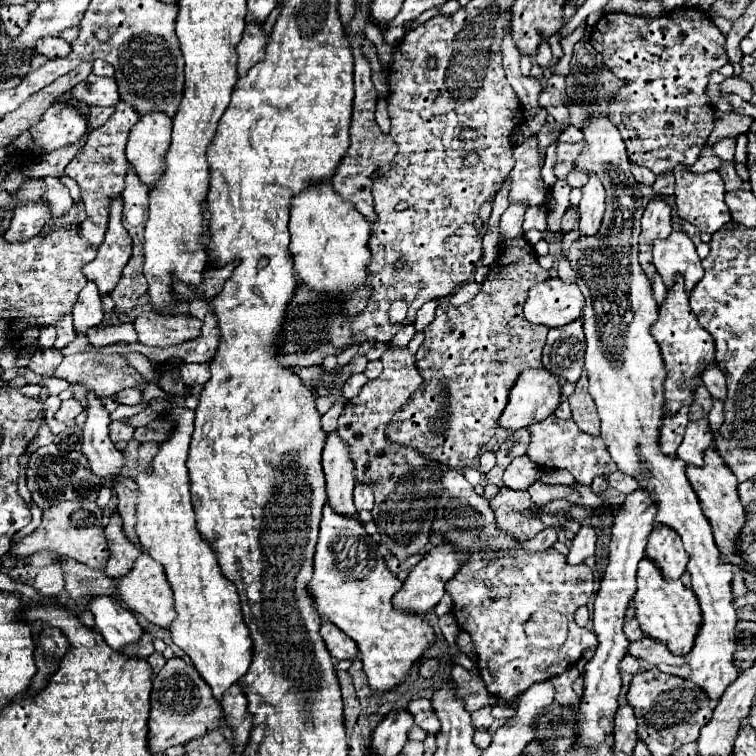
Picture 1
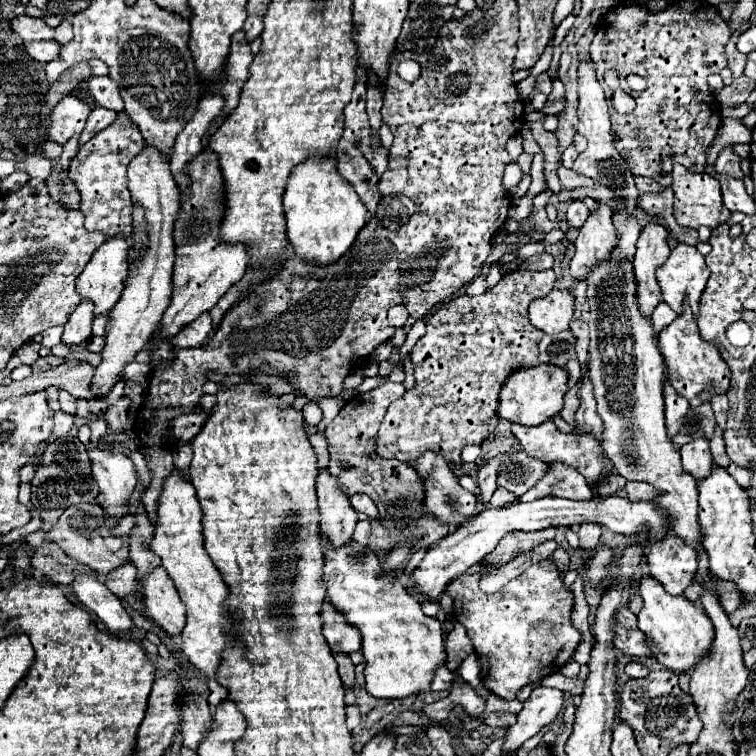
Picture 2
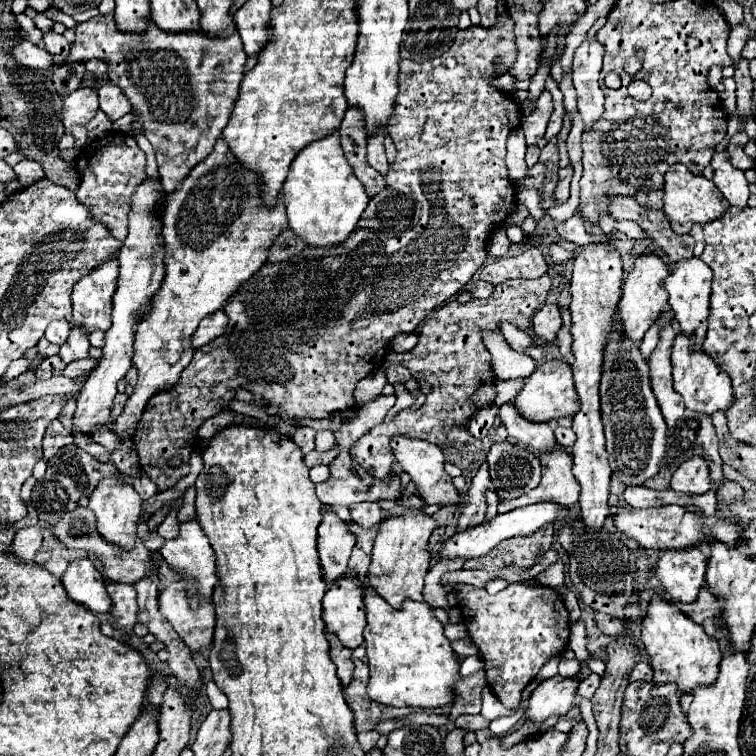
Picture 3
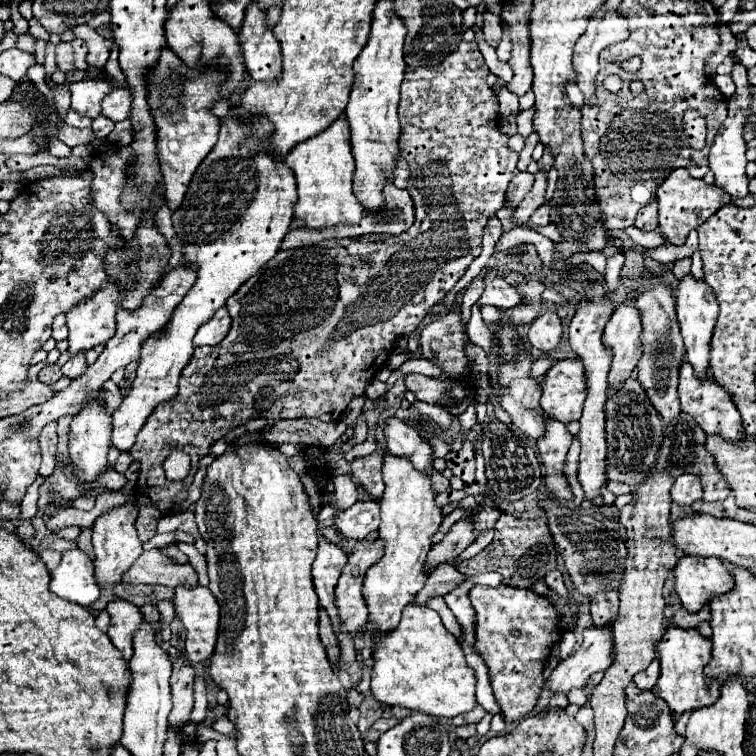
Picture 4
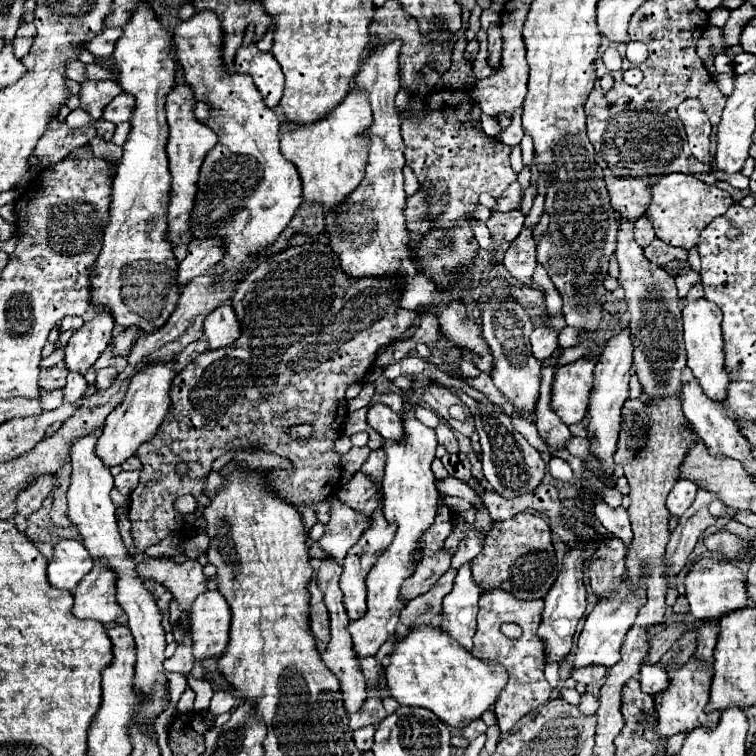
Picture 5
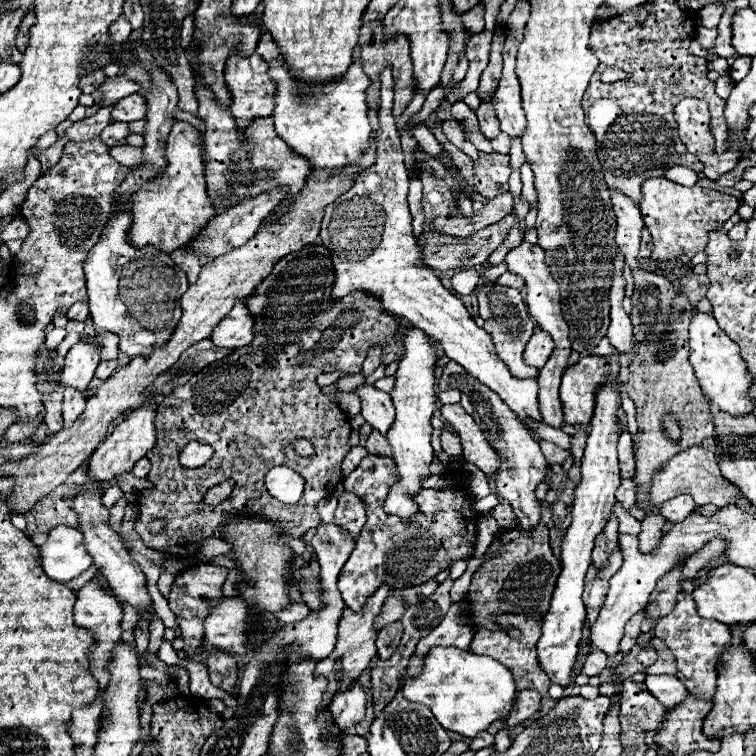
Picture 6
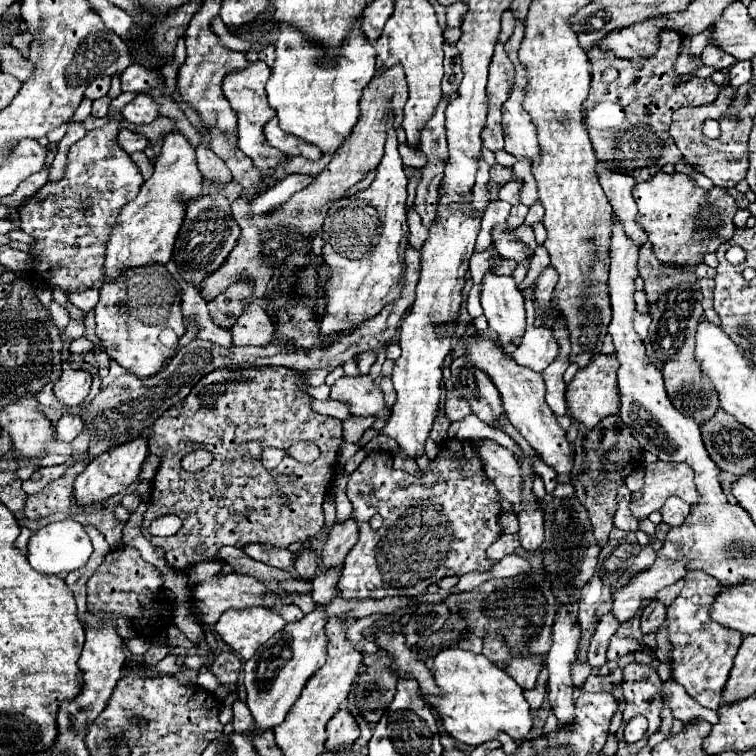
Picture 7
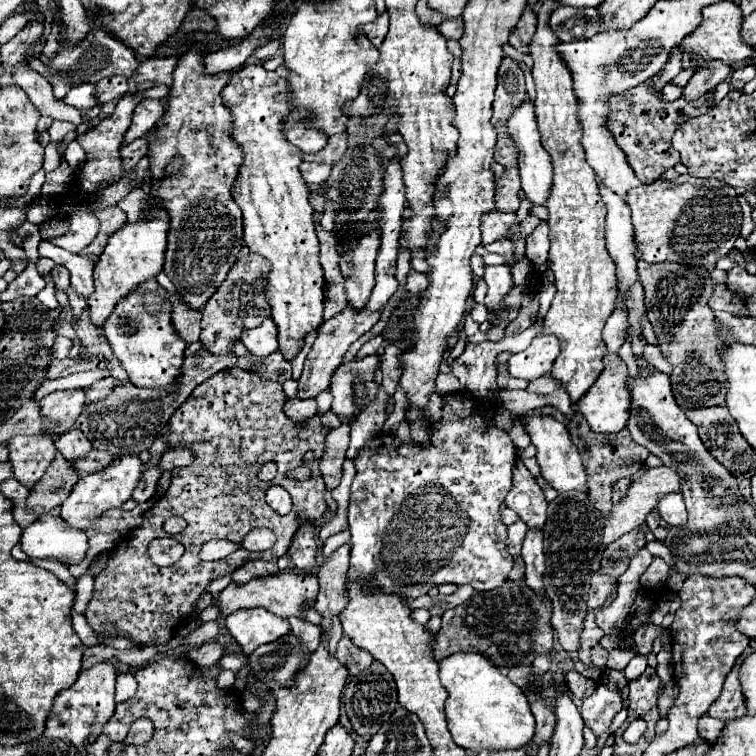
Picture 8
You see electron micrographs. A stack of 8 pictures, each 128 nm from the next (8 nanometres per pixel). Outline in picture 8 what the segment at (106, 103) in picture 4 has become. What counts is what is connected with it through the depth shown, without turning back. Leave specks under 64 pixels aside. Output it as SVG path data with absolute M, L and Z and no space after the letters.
M145 98L134 108L132 124L124 136L124 142L132 142L144 136L153 128L164 113L164 106L158 99Z

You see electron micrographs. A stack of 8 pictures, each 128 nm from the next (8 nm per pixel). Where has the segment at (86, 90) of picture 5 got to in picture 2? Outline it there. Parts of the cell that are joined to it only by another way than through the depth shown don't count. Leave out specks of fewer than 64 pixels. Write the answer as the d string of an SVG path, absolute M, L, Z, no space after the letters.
M64 96L52 110L48 138L52 142L66 144L72 136L82 132L88 114L90 114L88 104L84 104L76 96Z

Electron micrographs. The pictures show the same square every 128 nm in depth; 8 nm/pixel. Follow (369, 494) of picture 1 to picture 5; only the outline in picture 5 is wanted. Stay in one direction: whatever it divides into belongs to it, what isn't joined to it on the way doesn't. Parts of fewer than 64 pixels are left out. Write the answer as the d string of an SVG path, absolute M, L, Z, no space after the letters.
M332 498L330 520L324 536L320 538L320 546L330 558L342 562L346 552L358 542L366 528L370 528L370 516L358 516L358 512L346 508L346 504L342 504L338 498Z

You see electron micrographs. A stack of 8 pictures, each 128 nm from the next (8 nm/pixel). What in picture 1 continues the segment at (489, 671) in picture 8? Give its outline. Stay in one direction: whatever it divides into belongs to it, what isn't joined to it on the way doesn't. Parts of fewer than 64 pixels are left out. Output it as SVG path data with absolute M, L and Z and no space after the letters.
M326 502L308 592L318 614L358 644L364 672L374 690L392 690L400 684L412 662L416 662L434 642L434 630L426 620L392 606L390 600L400 588L402 582L388 570L378 550L378 542L366 534L360 518L338 516Z

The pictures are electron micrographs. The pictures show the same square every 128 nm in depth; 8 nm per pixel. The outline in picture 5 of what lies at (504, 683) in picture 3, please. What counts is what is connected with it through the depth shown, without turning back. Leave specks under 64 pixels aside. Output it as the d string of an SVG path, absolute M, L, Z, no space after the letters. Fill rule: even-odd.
M492 588L480 594L478 600L478 630L474 634L474 648L472 654L480 658L486 664L500 664L508 672L508 682L506 688L498 694L498 700L494 704L494 714L498 718L498 726L502 732L510 732L518 720L532 710L540 708L544 702L550 698L550 684L544 678L544 666L546 666L546 656L544 656L544 640L536 634L540 620L542 620L542 610L544 610L544 600L520 600L512 596L506 590ZM504 622L516 622L524 632L518 640L506 638L500 632L500 626Z

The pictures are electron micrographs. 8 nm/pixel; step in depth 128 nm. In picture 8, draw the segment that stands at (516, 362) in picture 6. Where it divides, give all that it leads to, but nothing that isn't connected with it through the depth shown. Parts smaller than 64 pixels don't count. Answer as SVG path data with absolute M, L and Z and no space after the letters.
M486 266L484 280L488 284L488 294L484 300L484 306L492 312L500 312L502 304L508 296L508 292L514 288L512 272L508 266Z

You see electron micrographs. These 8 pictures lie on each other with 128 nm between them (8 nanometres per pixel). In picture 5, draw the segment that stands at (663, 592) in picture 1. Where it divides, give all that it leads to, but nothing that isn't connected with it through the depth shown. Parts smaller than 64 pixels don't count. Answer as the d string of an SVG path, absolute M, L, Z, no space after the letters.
M690 656L690 660L684 666L666 666L666 672L670 676L670 684L666 686L666 692L658 692L658 696L654 696L658 712L656 732L660 736L674 736L678 732L690 732L696 726L714 726L714 722L720 720L720 714L718 712L706 714L704 710L710 694L712 662L702 664L698 656Z

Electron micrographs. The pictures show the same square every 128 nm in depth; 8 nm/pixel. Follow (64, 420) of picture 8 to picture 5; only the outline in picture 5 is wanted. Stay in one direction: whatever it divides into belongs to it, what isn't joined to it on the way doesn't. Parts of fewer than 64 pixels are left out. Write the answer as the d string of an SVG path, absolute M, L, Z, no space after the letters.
M98 308L96 316L92 316L88 322L84 322L82 328L78 328L64 354L64 362L68 370L86 374L86 370L98 360L98 356L106 350L106 346L112 340L112 330L114 330L114 318L110 310Z

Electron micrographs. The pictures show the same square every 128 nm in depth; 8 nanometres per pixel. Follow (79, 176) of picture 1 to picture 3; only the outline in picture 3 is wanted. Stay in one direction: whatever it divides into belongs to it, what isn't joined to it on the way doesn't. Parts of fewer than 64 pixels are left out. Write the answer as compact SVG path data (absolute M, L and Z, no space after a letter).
M110 134L90 142L84 148L84 156L80 154L76 160L76 170L80 174L80 190L76 198L90 210L92 220L104 224L110 234L124 242L128 234L128 212L130 212L130 196L138 182L146 176L146 156L138 148L136 140L128 134Z

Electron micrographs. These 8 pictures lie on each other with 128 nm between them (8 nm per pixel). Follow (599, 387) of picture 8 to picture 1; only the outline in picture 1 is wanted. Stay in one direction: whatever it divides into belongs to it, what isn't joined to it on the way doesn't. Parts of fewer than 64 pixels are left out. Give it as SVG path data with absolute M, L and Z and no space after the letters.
M530 368L526 372L522 372L516 380L516 384L510 390L510 398L508 398L508 406L504 408L498 426L506 428L506 430L520 430L526 428L530 424L542 422L544 418L548 418L550 414L554 414L554 410L560 404L560 382L554 374L550 374L546 368Z

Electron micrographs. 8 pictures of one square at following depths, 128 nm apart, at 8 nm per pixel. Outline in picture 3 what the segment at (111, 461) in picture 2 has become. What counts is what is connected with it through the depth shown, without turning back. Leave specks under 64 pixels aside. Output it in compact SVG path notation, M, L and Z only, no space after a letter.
M116 472L114 476L108 476L106 480L102 480L98 484L98 488L94 488L88 506L96 514L98 534L104 536L108 542L114 542L114 544L122 546L124 550L132 550L134 540L136 540L136 520L140 516L142 498L138 496L138 492L134 490L132 484L124 482L124 478L126 478L126 474Z

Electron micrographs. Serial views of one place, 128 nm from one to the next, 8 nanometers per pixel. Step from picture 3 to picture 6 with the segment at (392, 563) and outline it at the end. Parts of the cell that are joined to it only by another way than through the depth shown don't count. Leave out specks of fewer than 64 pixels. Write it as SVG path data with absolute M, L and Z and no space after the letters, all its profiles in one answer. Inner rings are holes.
M412 328L408 330L404 338L406 352L398 364L396 372L396 386L392 390L392 402L396 406L396 420L386 434L386 440L392 448L392 458L396 462L396 474L398 480L388 492L388 498L384 502L384 510L388 514L394 514L402 520L410 520L412 516L420 514L420 508L414 500L414 496L422 490L422 482L430 476L430 462L434 458L434 450L430 444L432 436L432 426L430 418L436 408L436 390L434 390L434 368L436 368L436 356L434 348L428 344L426 332ZM382 584L382 586L374 592L374 596L368 598L368 602L364 604L364 610L362 610L362 612L348 612L348 610L342 612L342 618L340 618L340 624L338 624L338 644L336 644L336 650L334 650L326 660L320 660L320 662L316 664L316 674L326 676L328 682L330 682L322 706L330 704L332 698L334 698L334 694L336 694L340 688L344 688L344 686L348 686L352 680L356 680L356 678L360 676L360 672L362 672L362 670L370 664L370 660L376 656L376 646L374 646L374 644L376 644L376 638L378 638L380 630L374 628L374 616L378 616L378 612L382 610L382 604L386 602L386 596L390 594L390 590L392 590L392 586ZM336 660L342 660L344 686L340 686L340 684L334 680L334 662L336 662Z

